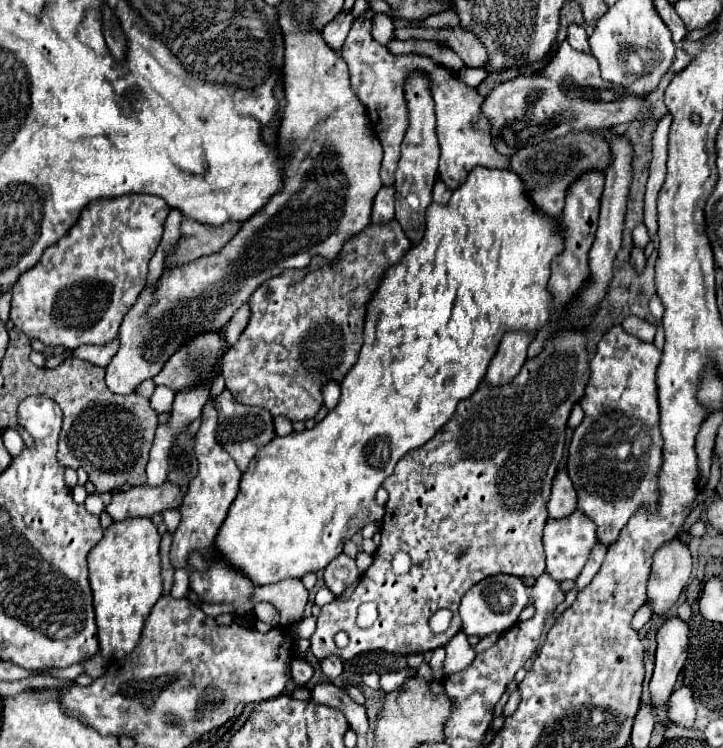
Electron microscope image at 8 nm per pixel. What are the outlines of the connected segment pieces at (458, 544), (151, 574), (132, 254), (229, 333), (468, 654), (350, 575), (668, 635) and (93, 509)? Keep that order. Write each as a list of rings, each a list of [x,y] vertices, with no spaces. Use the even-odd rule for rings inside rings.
[[[567,326],[567,328],[559,328],[551,334],[551,340],[545,342],[545,348],[535,356],[535,358],[527,358],[521,372],[515,376],[513,382],[509,384],[503,384],[503,386],[489,386],[489,384],[481,384],[477,388],[477,392],[459,402],[457,410],[455,410],[455,416],[427,442],[423,444],[421,448],[415,448],[411,452],[407,452],[395,472],[383,482],[383,486],[387,488],[389,492],[389,500],[385,504],[385,516],[383,516],[383,528],[381,528],[381,544],[375,552],[375,560],[373,564],[369,566],[369,570],[361,576],[361,582],[359,586],[353,590],[353,594],[349,596],[347,602],[331,602],[327,606],[321,608],[321,614],[317,618],[317,628],[315,628],[315,634],[311,636],[311,652],[323,660],[331,654],[337,654],[341,656],[343,660],[349,660],[361,652],[367,652],[367,650],[385,650],[385,652],[393,652],[393,654],[415,654],[415,652],[427,652],[427,650],[435,650],[439,646],[445,646],[459,630],[461,630],[461,620],[457,616],[457,608],[459,608],[459,600],[463,598],[463,594],[475,586],[477,582],[481,582],[483,578],[487,576],[493,576],[493,574],[515,574],[519,578],[539,578],[543,572],[545,572],[545,552],[543,552],[543,542],[541,542],[541,536],[543,536],[543,526],[547,522],[547,502],[549,502],[549,496],[551,496],[551,486],[553,486],[553,478],[557,474],[557,466],[563,458],[563,448],[565,448],[565,428],[567,428],[567,418],[569,418],[569,412],[571,408],[583,398],[585,394],[585,386],[589,382],[589,360],[587,360],[587,328],[585,326]],[[503,472],[503,494],[499,490],[499,476]],[[395,552],[407,552],[411,556],[411,568],[407,574],[401,574],[401,576],[395,576],[393,568],[391,568],[391,560],[395,556]],[[363,602],[375,602],[377,604],[377,610],[379,610],[379,616],[377,620],[373,622],[373,626],[369,628],[357,628],[357,608],[363,604]],[[441,608],[447,608],[453,612],[453,618],[451,618],[451,624],[447,628],[447,632],[443,634],[433,634],[431,628],[429,628],[429,618],[441,610]],[[339,630],[345,630],[349,634],[349,644],[345,648],[337,648],[333,636],[339,632]]]
[[[127,518],[113,522],[101,542],[89,552],[89,582],[105,658],[123,658],[139,644],[143,624],[163,594],[159,542],[161,534],[151,518]]]
[[[135,194],[135,196],[121,196],[121,198],[115,198],[115,200],[97,200],[93,202],[91,206],[87,206],[83,210],[83,216],[79,218],[79,224],[75,224],[75,228],[71,228],[71,232],[67,236],[63,236],[57,244],[49,246],[41,260],[27,272],[23,272],[19,276],[19,280],[15,282],[13,286],[13,306],[11,306],[11,322],[21,328],[29,338],[37,338],[41,340],[45,346],[63,346],[67,350],[73,350],[77,346],[83,346],[83,344],[107,344],[111,342],[115,336],[117,336],[117,330],[127,314],[127,310],[135,304],[137,296],[141,294],[141,290],[145,288],[145,278],[147,278],[147,266],[149,266],[149,260],[153,258],[159,242],[161,242],[161,236],[163,236],[163,224],[165,224],[165,218],[169,216],[171,208],[169,204],[159,198],[159,196],[145,196],[145,194]]]
[[[247,302],[247,304],[243,304],[239,308],[239,312],[235,312],[235,316],[231,318],[231,322],[223,328],[223,338],[225,338],[227,346],[235,344],[235,340],[239,340],[241,332],[245,330],[245,326],[249,322],[249,316],[251,316],[251,308],[249,308],[249,302]]]
[[[461,630],[447,646],[447,658],[445,658],[445,668],[443,668],[443,676],[449,676],[451,672],[459,672],[463,668],[467,668],[467,664],[471,664],[471,660],[475,658],[475,650],[467,640],[467,634]]]
[[[339,554],[335,560],[331,560],[331,564],[327,564],[325,572],[323,572],[323,580],[325,586],[335,594],[343,594],[347,586],[351,586],[355,580],[359,578],[355,560],[351,560],[345,554]]]
[[[667,618],[657,634],[657,656],[649,690],[657,722],[661,726],[667,726],[671,722],[667,716],[667,704],[669,696],[673,694],[677,676],[687,660],[687,648],[689,648],[687,634],[689,628],[681,618]]]
[[[91,494],[91,496],[87,496],[87,500],[85,500],[85,508],[87,508],[91,514],[101,514],[101,512],[105,510],[105,504],[103,504],[103,500],[99,498],[99,494]]]

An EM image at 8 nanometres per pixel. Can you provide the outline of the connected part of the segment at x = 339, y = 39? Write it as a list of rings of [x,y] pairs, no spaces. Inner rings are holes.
[[[339,12],[325,28],[323,28],[323,38],[325,42],[333,48],[333,50],[341,50],[349,30],[351,30],[351,24],[353,24],[353,14],[351,12]]]

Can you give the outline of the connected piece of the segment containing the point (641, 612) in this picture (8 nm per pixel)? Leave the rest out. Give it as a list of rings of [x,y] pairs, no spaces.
[[[649,604],[641,606],[639,610],[635,613],[634,618],[631,622],[631,627],[635,631],[639,631],[644,625],[646,625],[652,617],[652,610],[649,608]]]

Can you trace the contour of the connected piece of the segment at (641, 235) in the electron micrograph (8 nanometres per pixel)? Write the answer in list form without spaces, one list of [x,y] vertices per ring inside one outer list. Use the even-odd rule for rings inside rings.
[[[637,224],[635,230],[633,230],[633,242],[635,246],[639,248],[645,248],[647,242],[649,242],[649,232],[647,232],[647,226],[645,224]]]

